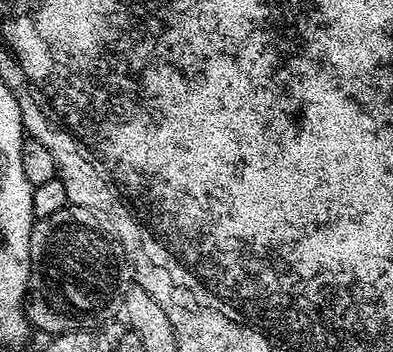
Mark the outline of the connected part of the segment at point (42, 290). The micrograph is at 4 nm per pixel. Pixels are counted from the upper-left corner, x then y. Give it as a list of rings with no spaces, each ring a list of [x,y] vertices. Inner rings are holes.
[[[69,204],[54,212],[54,216],[39,219],[30,236],[30,264],[32,277],[26,294],[26,317],[35,329],[37,326],[45,330],[45,335],[95,328],[121,313],[130,285],[130,266],[119,245],[100,226],[94,212]]]

